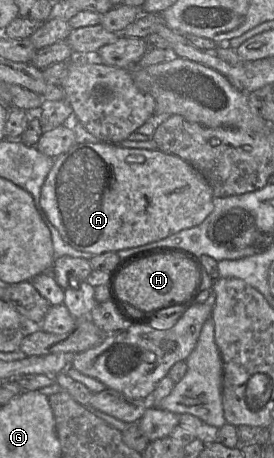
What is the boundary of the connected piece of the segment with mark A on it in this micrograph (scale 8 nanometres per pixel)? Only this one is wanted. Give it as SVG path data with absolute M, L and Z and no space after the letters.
M75 143L66 152L55 157L53 167L49 171L41 188L40 204L47 214L50 222L57 228L65 242L75 249L98 255L104 252L129 249L159 241L181 230L188 229L201 224L213 211L213 190L206 178L188 162L182 158L167 154L159 149L145 150L124 148L119 144L98 143Z

